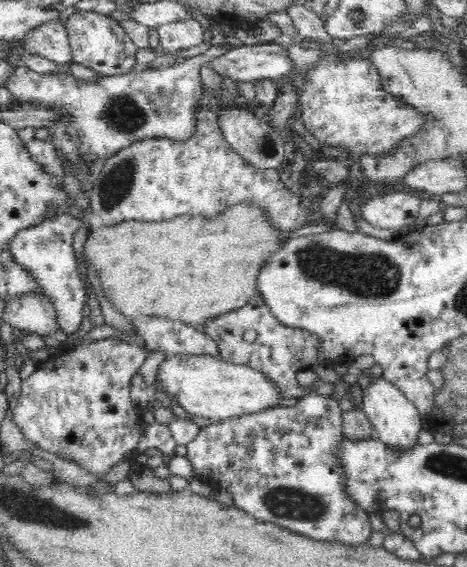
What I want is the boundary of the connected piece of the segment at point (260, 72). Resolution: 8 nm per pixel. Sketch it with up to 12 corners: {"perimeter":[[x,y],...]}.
{"perimeter":[[276,43],[230,46],[206,62],[234,82],[276,79],[291,58]]}

